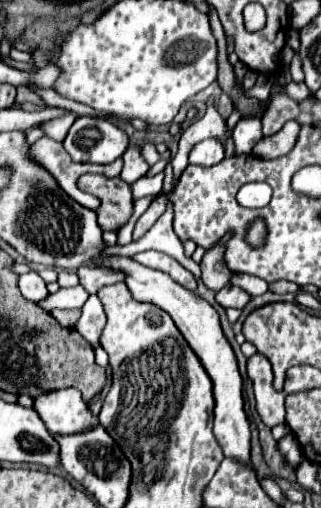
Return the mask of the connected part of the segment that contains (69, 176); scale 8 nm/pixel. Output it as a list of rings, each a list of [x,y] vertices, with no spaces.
[[[49,137],[39,139],[31,147],[31,155],[33,155],[33,159],[37,159],[37,163],[41,163],[57,179],[57,183],[61,185],[61,189],[69,197],[73,197],[77,203],[81,203],[87,209],[97,209],[99,207],[99,199],[89,195],[89,193],[83,193],[77,187],[79,177],[83,173],[101,173],[105,177],[119,177],[121,167],[123,167],[123,159],[115,159],[109,165],[75,163],[75,161],[71,161],[69,153],[65,153],[63,145],[53,141],[53,139],[49,139]]]

